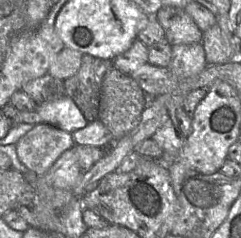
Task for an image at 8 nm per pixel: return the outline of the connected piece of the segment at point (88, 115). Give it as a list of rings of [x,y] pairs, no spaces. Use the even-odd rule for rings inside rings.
[[[83,55],[79,70],[64,81],[66,95],[75,102],[87,122],[98,119],[102,80],[112,66],[113,60]]]

